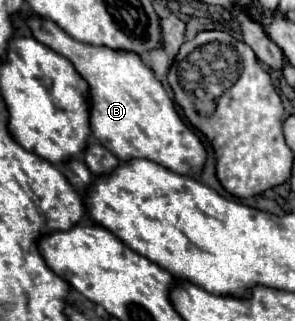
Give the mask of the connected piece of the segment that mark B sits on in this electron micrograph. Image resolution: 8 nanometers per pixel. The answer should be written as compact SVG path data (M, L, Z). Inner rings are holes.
M31 18L29 28L39 42L71 60L77 72L87 80L93 108L91 130L99 144L123 162L147 158L169 168L171 172L193 176L195 180L201 176L207 160L207 150L201 138L181 120L169 94L155 74L143 64L139 54L77 42L57 24L43 18Z

